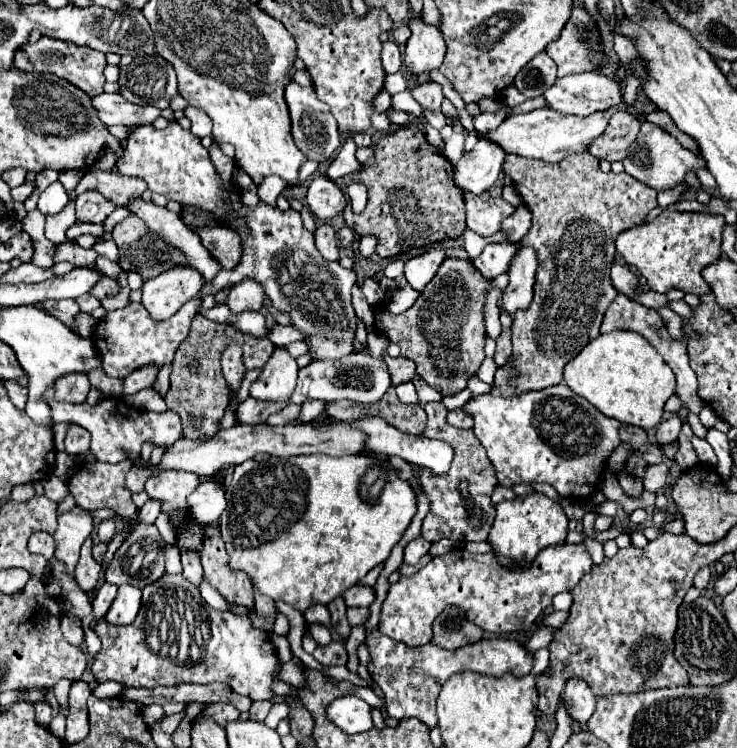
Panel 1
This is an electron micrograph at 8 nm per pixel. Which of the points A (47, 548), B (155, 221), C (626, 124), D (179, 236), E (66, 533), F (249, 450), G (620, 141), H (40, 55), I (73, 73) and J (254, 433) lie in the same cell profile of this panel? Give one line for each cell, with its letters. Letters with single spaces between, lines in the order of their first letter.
A
B D
C G
E
F J
H I

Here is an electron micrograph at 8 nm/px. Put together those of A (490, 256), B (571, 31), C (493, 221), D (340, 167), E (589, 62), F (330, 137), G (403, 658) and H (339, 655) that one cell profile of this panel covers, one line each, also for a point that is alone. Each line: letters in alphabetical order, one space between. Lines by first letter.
A
B E
C
D
F
G
H

